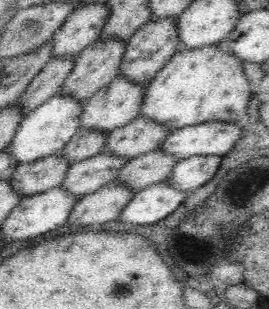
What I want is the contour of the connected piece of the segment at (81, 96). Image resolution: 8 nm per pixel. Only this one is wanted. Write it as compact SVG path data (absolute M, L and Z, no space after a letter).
M103 40L86 47L76 58L66 81L57 95L73 97L76 102L86 103L97 91L118 77L126 42Z

